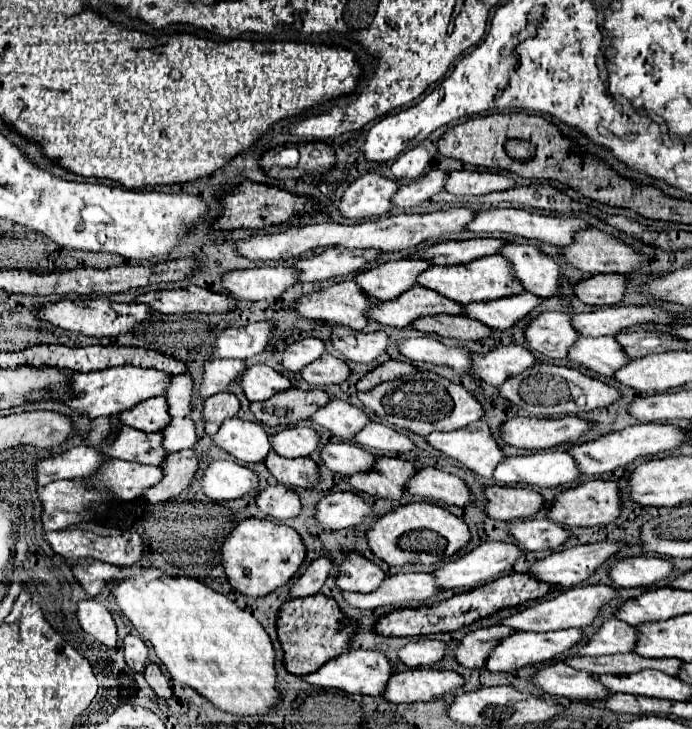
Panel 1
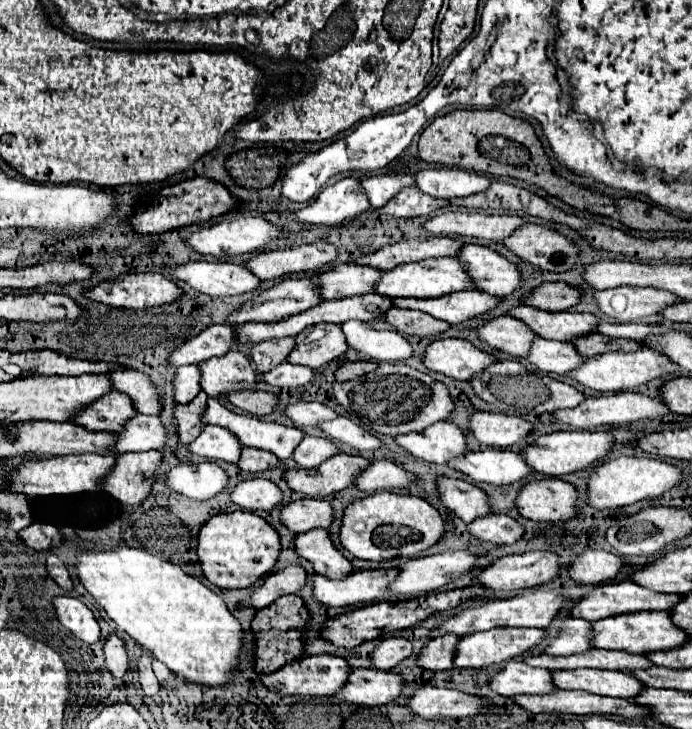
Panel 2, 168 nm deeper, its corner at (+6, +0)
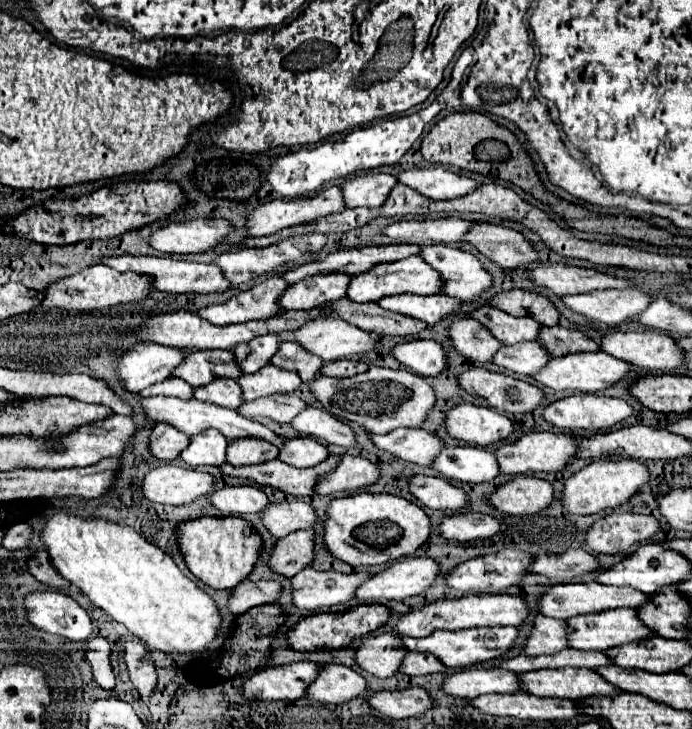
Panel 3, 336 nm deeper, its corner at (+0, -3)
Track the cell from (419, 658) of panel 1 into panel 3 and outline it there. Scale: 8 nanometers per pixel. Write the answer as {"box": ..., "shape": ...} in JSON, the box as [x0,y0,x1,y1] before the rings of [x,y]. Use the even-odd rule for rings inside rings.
{"box":[355,633,407,677],"shape":[[[383,633],[365,637],[355,653],[355,661],[375,677],[393,677],[401,667],[401,659],[405,659],[407,651],[401,647],[399,633]]]}

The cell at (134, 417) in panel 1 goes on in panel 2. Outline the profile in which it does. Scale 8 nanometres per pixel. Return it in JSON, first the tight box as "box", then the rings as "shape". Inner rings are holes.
{"box":[71,392,135,432],"shape":[[[107,392],[105,396],[93,400],[87,408],[83,408],[81,412],[77,412],[71,422],[93,430],[93,432],[119,432],[119,428],[123,428],[123,424],[135,416],[135,408],[131,404],[131,400],[127,400],[127,396],[123,396],[121,392]]]}

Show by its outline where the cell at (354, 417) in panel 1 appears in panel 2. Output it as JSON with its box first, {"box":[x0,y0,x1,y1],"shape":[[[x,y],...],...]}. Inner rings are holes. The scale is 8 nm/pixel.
{"box":[285,400,339,426],"shape":[[[301,400],[301,402],[289,404],[285,408],[285,416],[289,420],[293,420],[295,426],[307,426],[307,424],[315,426],[315,424],[319,424],[319,420],[333,420],[339,414],[321,402],[303,402]]]}

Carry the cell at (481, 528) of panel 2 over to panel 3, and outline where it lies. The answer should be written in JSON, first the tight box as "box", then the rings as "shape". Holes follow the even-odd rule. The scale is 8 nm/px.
{"box":[441,513,501,541],"shape":[[[457,513],[441,521],[441,535],[453,541],[491,539],[499,529],[501,523],[485,513]]]}

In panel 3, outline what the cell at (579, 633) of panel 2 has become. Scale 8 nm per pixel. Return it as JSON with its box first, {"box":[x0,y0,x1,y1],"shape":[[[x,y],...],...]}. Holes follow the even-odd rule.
{"box":[523,615,569,655],"shape":[[[537,615],[533,621],[533,631],[523,647],[525,653],[529,655],[553,655],[563,649],[569,649],[569,639],[565,635],[565,621]]]}

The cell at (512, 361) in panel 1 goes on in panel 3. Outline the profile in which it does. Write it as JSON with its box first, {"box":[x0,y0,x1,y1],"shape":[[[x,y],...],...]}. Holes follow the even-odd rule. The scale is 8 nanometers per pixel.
{"box":[393,339,449,377],"shape":[[[417,339],[397,345],[393,355],[421,377],[435,377],[449,367],[445,349],[433,339]]]}

